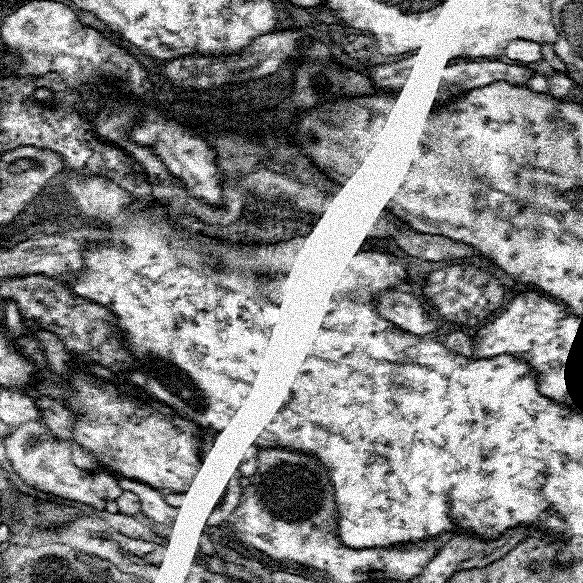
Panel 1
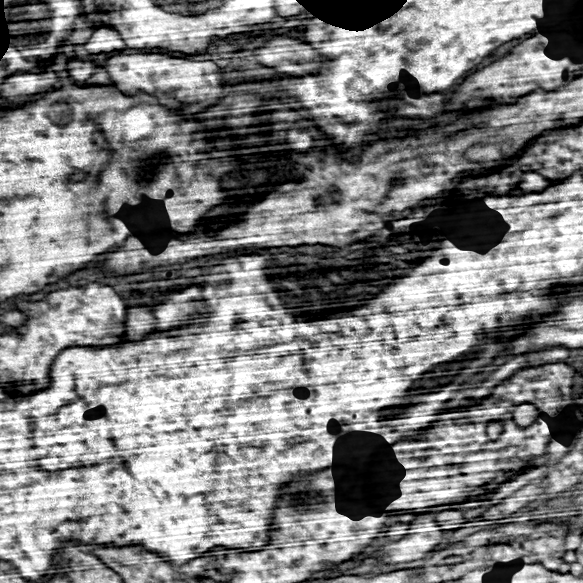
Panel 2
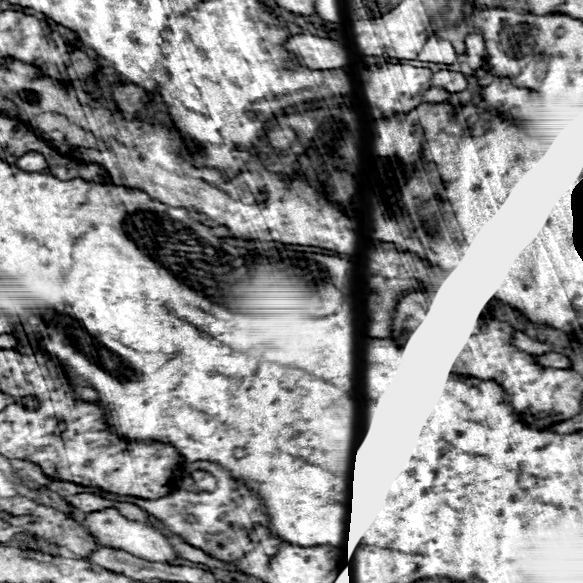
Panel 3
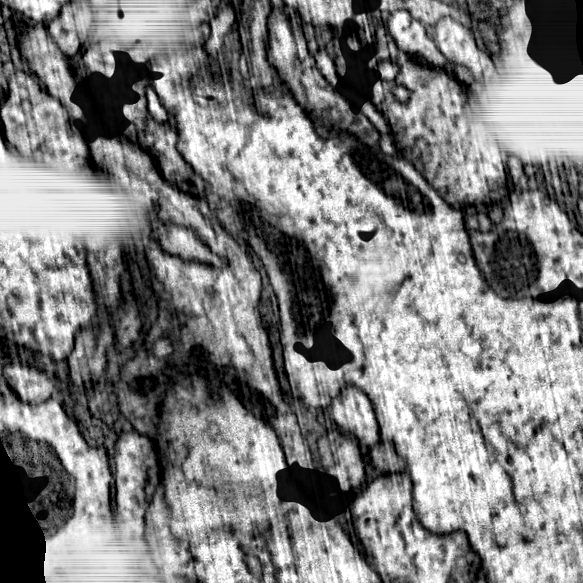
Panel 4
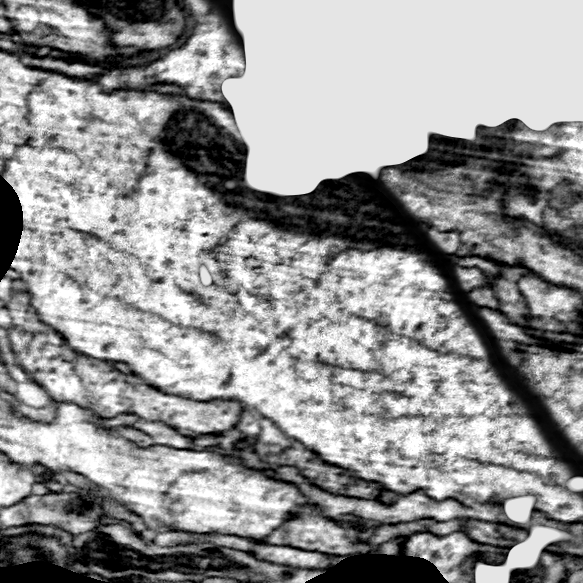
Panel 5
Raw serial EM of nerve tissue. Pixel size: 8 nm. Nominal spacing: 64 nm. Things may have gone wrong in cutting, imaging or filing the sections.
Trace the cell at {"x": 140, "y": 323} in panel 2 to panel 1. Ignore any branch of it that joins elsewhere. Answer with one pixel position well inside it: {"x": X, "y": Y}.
{"x": 458, "y": 341}

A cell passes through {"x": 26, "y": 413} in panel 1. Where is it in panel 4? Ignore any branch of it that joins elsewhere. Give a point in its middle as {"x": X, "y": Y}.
{"x": 408, "y": 33}

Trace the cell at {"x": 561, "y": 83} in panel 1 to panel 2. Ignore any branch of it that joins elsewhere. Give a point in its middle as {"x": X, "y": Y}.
{"x": 77, "y": 71}

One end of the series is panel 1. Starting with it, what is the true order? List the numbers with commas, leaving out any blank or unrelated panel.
1, 4, 2, 3, 5

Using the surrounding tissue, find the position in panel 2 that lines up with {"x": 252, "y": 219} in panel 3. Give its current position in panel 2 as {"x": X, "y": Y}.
{"x": 326, "y": 224}

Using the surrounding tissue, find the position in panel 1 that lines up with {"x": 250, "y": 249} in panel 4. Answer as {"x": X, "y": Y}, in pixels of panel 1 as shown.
{"x": 202, "y": 220}

